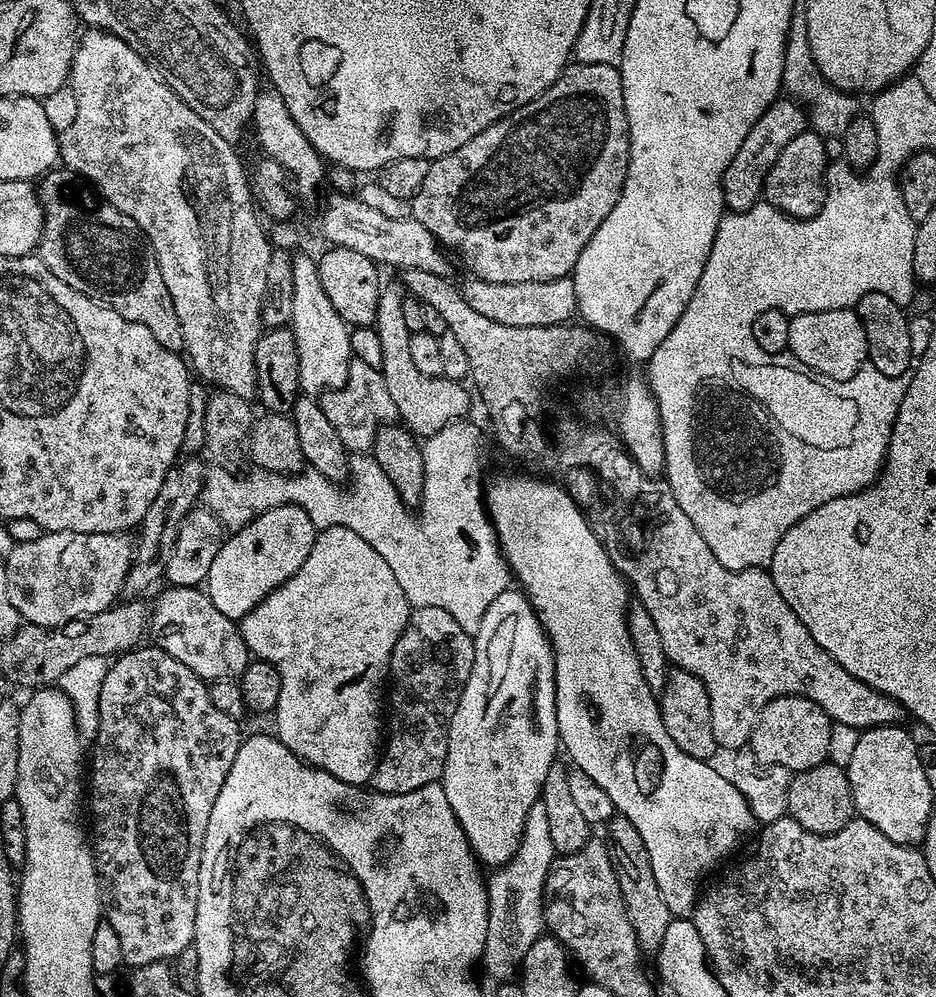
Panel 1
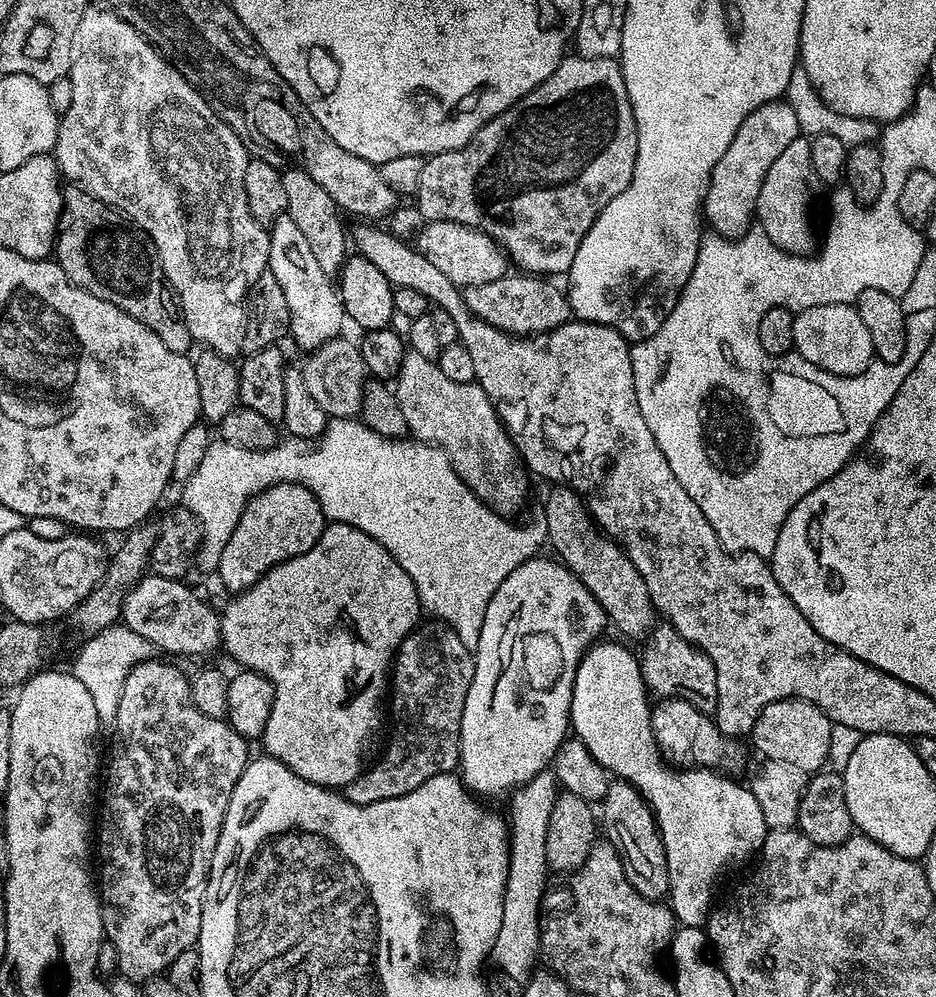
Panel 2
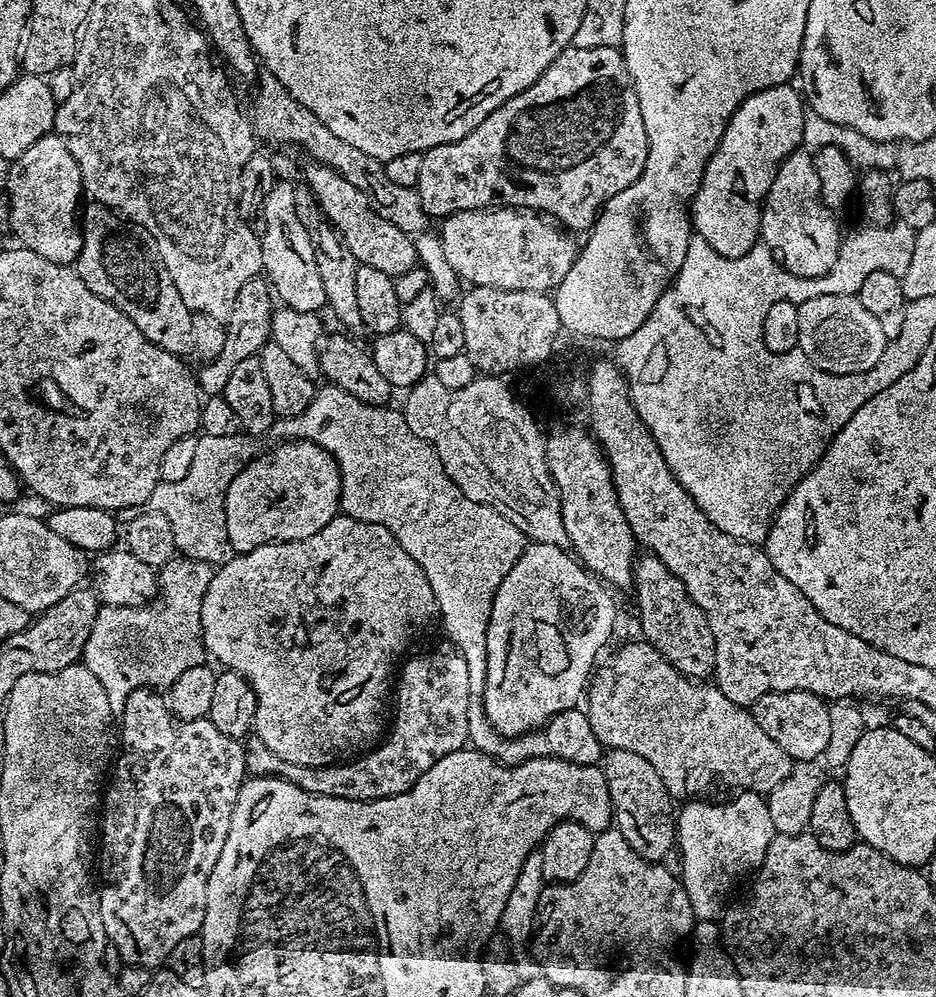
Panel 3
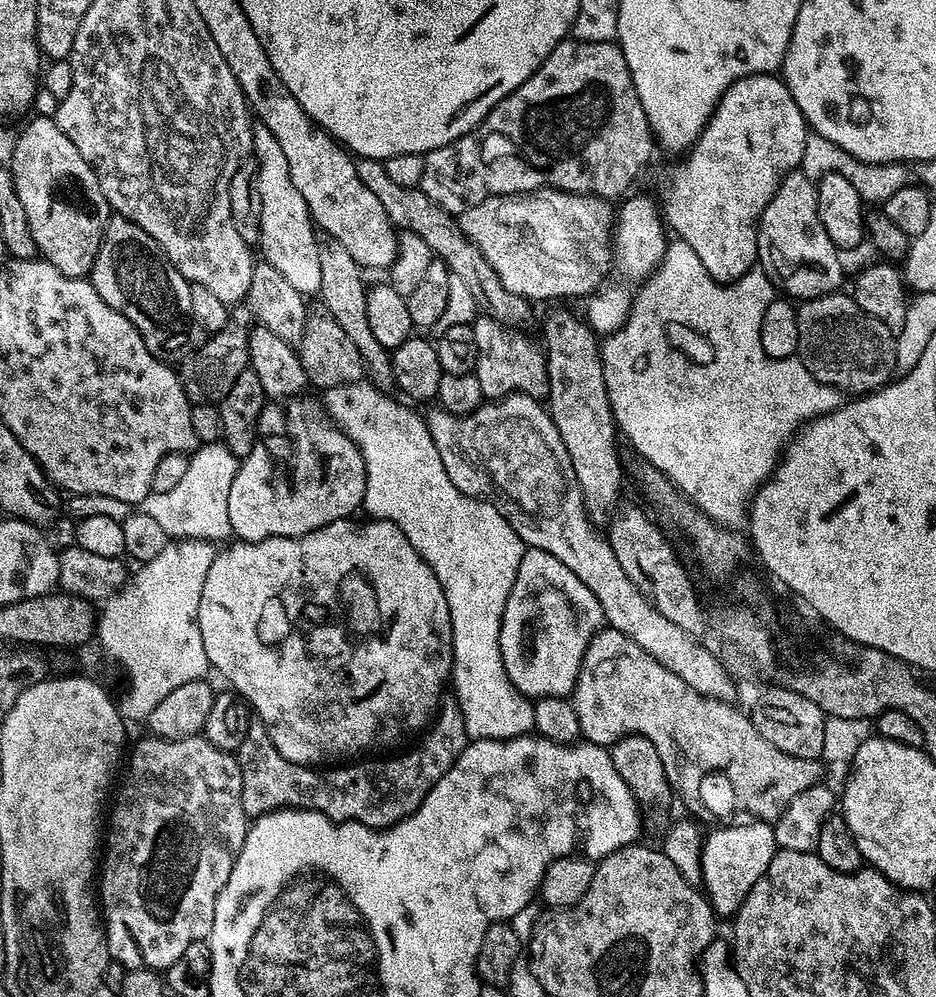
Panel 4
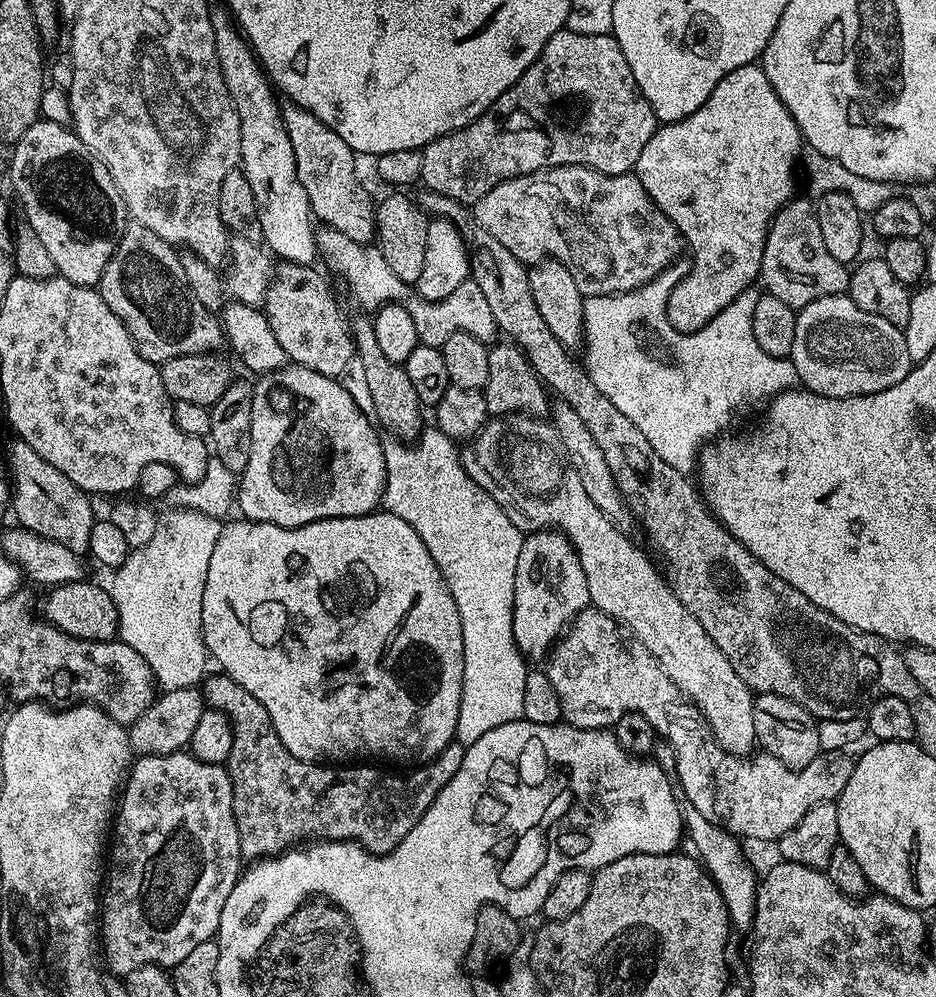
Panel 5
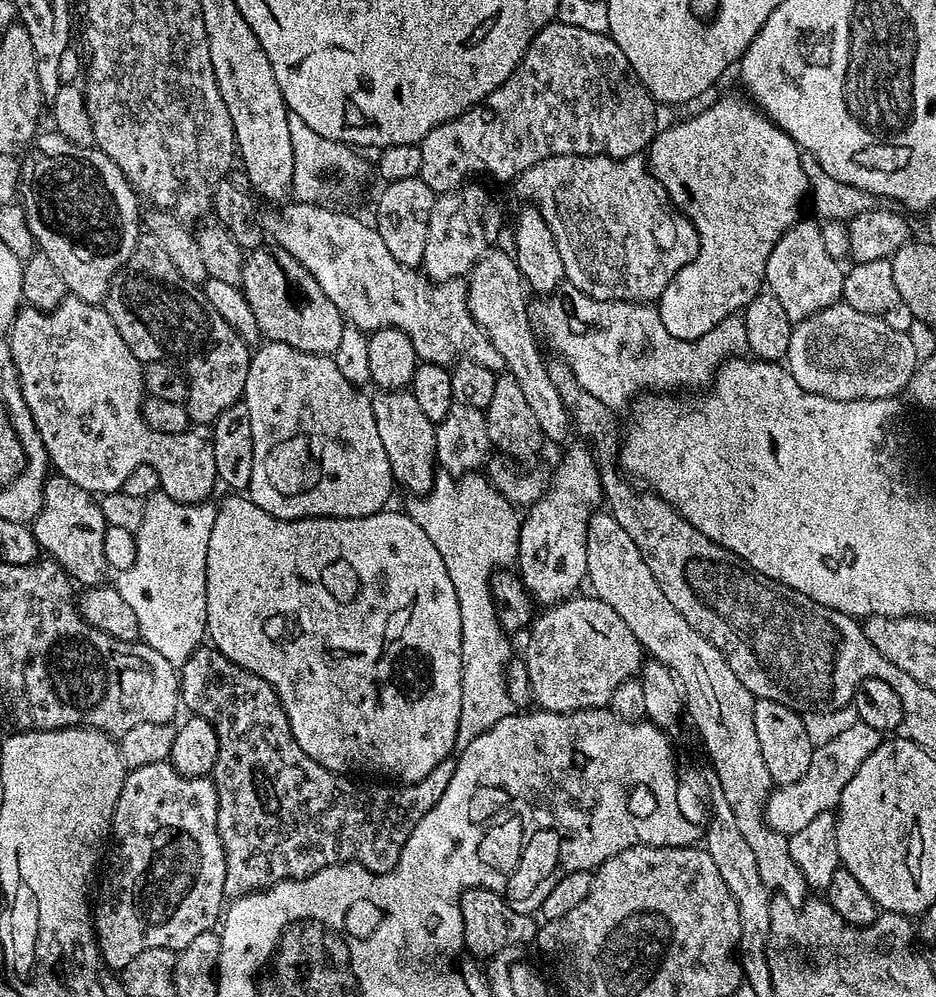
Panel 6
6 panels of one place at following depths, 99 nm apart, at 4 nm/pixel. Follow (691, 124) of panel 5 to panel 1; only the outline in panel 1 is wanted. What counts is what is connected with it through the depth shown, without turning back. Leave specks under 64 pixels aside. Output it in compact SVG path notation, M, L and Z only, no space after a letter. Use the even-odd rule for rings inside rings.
M778 98L754 122L750 134L746 134L746 142L734 154L734 162L724 175L724 207L728 212L748 212L750 206L761 203L764 196L764 180L770 174L770 166L778 162L778 154L786 150L793 138L806 131L806 112L797 101L791 98Z

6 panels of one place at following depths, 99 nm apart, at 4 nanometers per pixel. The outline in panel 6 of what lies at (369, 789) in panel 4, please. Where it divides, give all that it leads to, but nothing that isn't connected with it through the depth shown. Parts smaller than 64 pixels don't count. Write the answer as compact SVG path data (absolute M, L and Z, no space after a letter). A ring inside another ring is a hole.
M211 646L196 648L194 654L190 654L190 658L186 658L186 662L179 665L178 675L180 678L180 698L183 707L185 709L188 707L187 711L191 715L206 718L206 722L210 722L210 726L214 726L214 730L218 734L218 742L220 743L218 762L214 762L210 779L218 794L218 834L222 838L222 850L226 856L225 897L248 896L251 892L260 892L264 888L274 886L283 880L304 880L306 877L314 875L318 870L329 868L335 864L354 863L371 872L388 872L398 862L398 858L402 854L402 846L406 846L414 826L418 826L418 822L422 822L422 818L426 818L426 814L430 814L430 810L434 810L438 798L442 798L442 793L446 791L446 786L450 786L450 778L454 778L456 761L449 758L443 760L438 766L434 766L434 770L430 770L430 774L426 774L426 778L422 778L416 784L388 786L388 789L372 788L367 796L366 793L359 792L348 781L351 779L341 778L337 773L326 770L321 764L314 762L314 758L307 756L298 746L298 742L294 742L294 734L290 730L290 722L286 718L286 710L282 710L282 702L278 698L278 694L270 686L270 682L266 682L262 678L242 670L242 666L230 662L230 658L226 658L218 649Z

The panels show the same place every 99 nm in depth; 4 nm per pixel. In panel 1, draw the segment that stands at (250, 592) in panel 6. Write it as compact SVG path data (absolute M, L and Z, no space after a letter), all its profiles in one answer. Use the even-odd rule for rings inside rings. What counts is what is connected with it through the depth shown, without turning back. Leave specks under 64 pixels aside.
M330 526L317 531L314 546L299 570L238 621L249 653L257 660L270 662L278 670L278 678L282 678L274 713L274 735L299 760L326 770L347 784L364 786L371 781L382 755L380 707L386 704L390 658L409 611L398 578L394 578L378 550L366 538L358 538L354 530Z

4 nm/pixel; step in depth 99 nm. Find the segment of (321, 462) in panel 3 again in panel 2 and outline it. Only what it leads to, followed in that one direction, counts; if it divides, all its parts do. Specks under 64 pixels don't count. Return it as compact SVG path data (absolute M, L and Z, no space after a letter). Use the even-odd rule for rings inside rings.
M275 484L249 500L226 550L220 555L218 577L229 588L229 593L244 592L261 576L265 576L275 564L281 564L289 556L297 556L310 550L324 533L326 521L314 494L301 484Z

